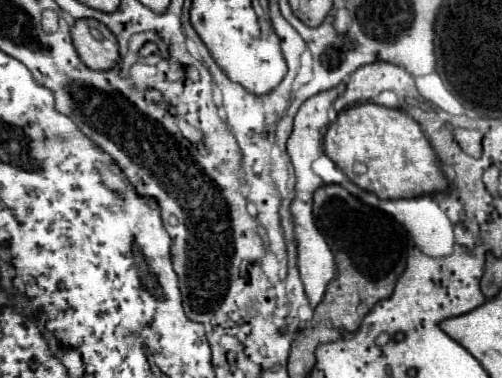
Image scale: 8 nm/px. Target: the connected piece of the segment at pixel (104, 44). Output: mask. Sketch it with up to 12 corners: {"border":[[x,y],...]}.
{"border":[[90,19],[72,27],[80,59],[94,71],[118,63],[114,33],[102,31],[104,41],[92,37]]}

